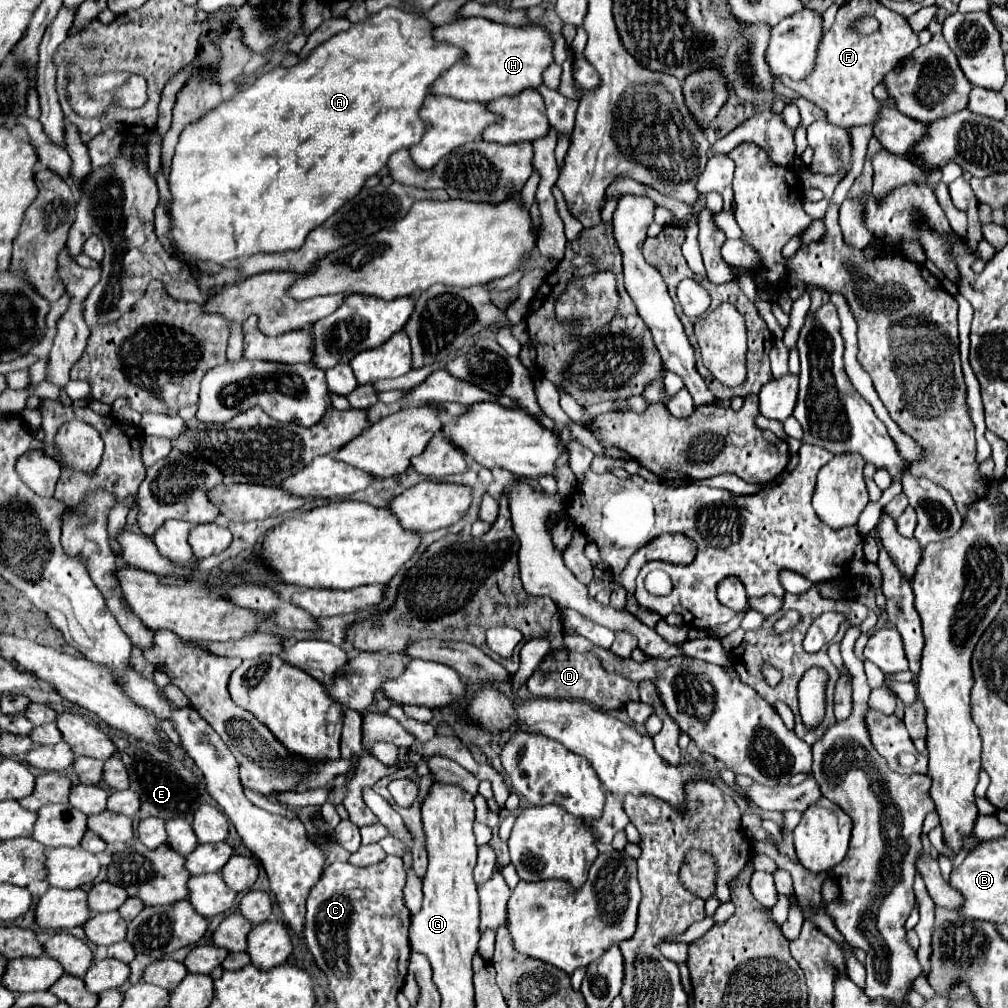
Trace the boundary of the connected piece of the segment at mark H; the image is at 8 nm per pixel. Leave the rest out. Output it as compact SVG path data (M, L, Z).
M467 17L437 27L435 37L461 47L467 53L463 61L457 61L433 83L431 93L435 95L479 103L489 103L499 97L517 97L523 89L543 85L543 71L553 63L553 39L547 29L537 23L511 27L485 17Z

